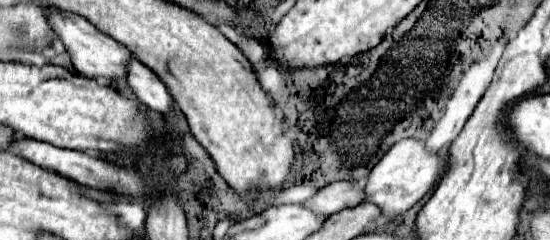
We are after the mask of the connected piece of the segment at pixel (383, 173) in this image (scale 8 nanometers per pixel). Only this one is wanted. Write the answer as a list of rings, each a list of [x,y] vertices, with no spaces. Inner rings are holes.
[[[407,138],[397,142],[369,172],[367,184],[363,188],[365,200],[379,206],[381,216],[385,220],[393,220],[399,214],[407,212],[413,204],[417,204],[441,178],[445,170],[445,162],[439,160],[437,154],[431,154],[425,150],[425,142]]]

